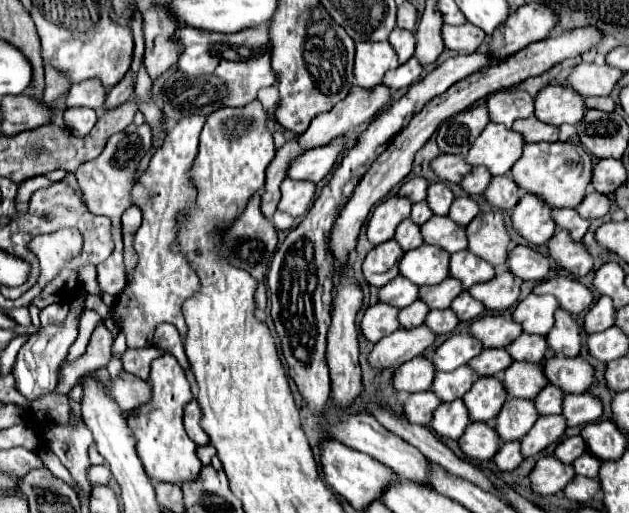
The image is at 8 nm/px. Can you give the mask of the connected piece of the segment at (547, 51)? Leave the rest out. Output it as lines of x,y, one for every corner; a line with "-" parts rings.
580,27
580,29
572,29
572,31
564,31
564,33
558,33
554,37
546,37
542,41
536,41
524,49
520,49
518,53
506,57
504,61
496,63
496,65
490,65
490,67
484,67
476,73
472,73
470,77
466,77
464,81
458,81
456,85
452,85
446,93
434,97
432,101
428,101
424,105
424,109
420,113
416,113
412,117
412,121
390,141
388,149
370,165
370,169
366,171
366,175
360,179
360,183
356,185
350,201
346,203
346,207
340,211
336,223
334,223
334,229
332,229
332,253
334,253
334,259
336,259
336,265
344,265
348,263
348,257
352,253
352,249
356,247
356,237
358,237
358,231
362,227
362,223
366,221
372,205
376,201
380,201
384,195
388,195
388,191
400,183
412,169
412,161
414,161
414,155
426,145
426,141
432,137
432,133
436,131
436,127
446,121
448,117
472,107
476,101
496,93
496,91
502,91
502,89
510,89
518,83
522,83
524,79
532,77
532,75
542,75
544,71
548,71
552,65
568,59
568,57
576,57
584,51
588,51
592,45
596,45
600,41
600,31
594,29
594,27

